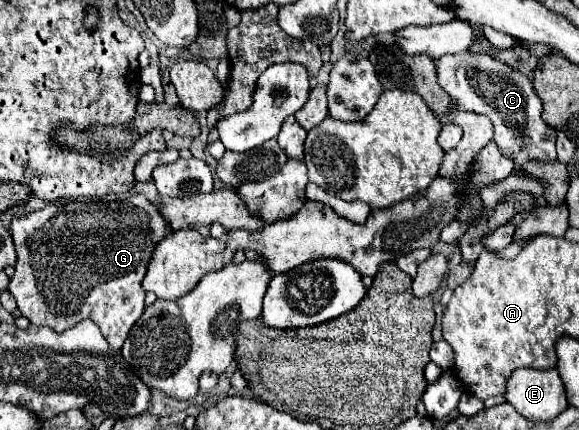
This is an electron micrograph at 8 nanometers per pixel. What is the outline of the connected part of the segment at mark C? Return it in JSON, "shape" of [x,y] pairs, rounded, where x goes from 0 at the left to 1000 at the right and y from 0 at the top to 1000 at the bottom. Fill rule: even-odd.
{"shape":[[[800,119],[789,128],[765,128],[751,137],[751,156],[755,193],[793,249],[845,267],[855,291],[855,328],[862,333],[865,351],[886,360],[889,388],[900,388],[900,379],[910,370],[962,370],[959,300],[934,277],[934,230],[927,226],[914,179],[862,142],[848,123]]]}

